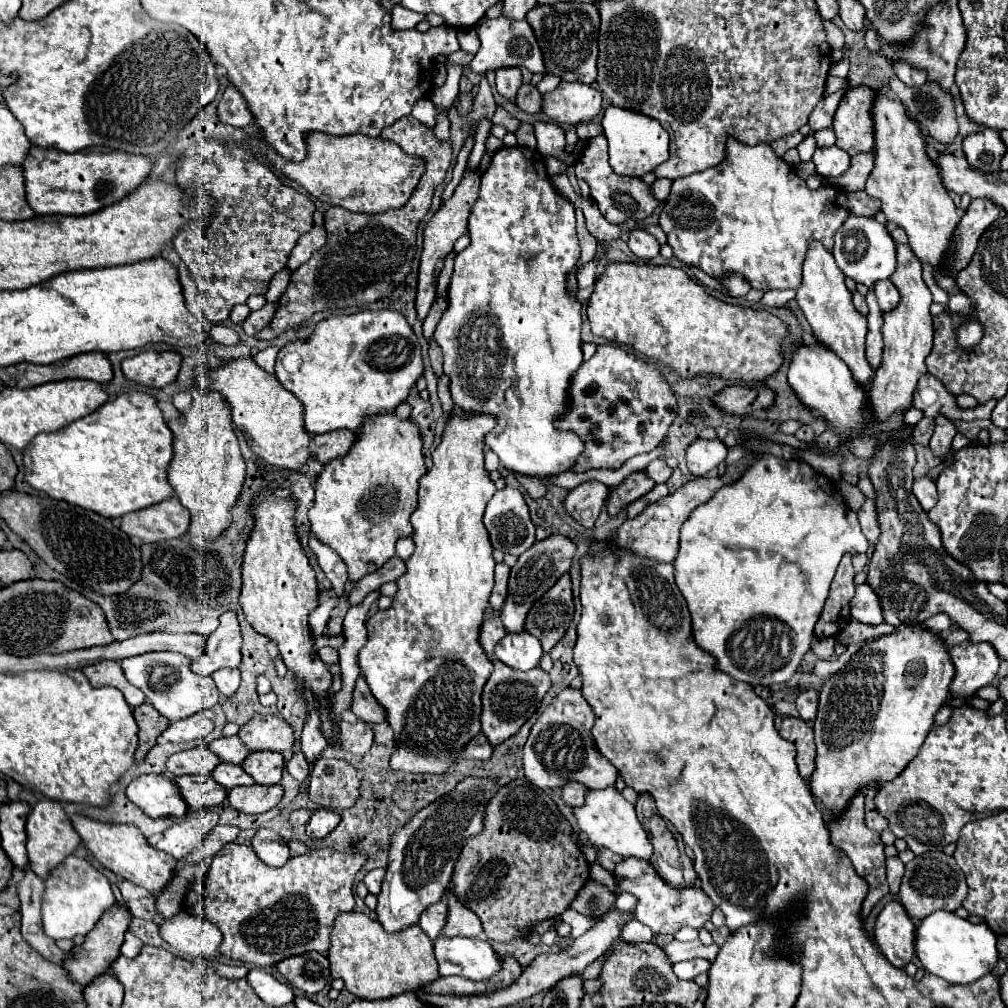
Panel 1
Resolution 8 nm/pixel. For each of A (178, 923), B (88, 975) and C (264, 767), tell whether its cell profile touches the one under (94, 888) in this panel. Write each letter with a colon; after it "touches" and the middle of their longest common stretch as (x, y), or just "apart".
A: apart
B: touches (99, 921)
C: apart

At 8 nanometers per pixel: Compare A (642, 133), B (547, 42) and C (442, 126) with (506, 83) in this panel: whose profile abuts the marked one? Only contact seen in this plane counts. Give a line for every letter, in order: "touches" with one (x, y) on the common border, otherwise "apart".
A: apart
B: apart
C: apart

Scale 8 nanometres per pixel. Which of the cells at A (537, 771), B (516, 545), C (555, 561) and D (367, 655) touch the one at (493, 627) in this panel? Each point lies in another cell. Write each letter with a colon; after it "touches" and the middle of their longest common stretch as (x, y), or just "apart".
A: apart
B: apart
C: touches (502, 623)
D: touches (481, 645)

